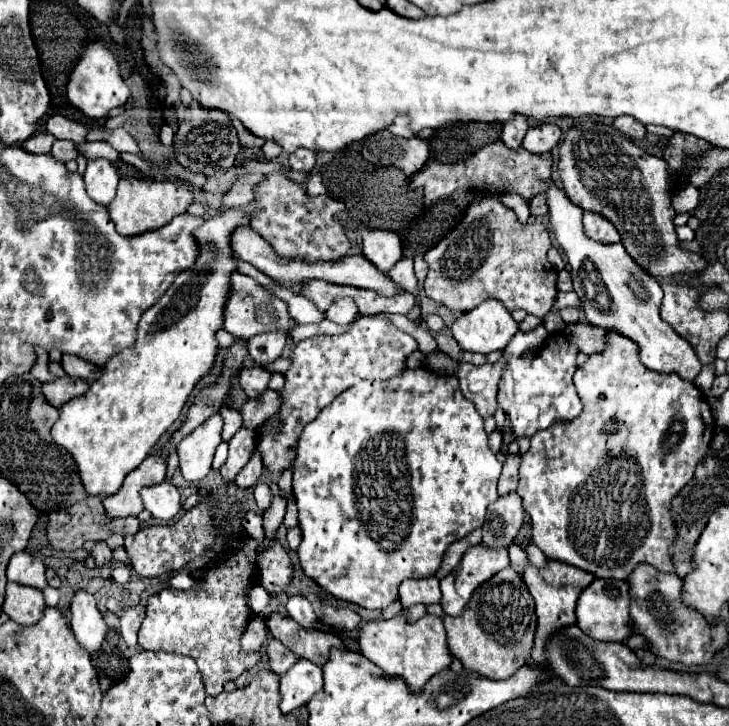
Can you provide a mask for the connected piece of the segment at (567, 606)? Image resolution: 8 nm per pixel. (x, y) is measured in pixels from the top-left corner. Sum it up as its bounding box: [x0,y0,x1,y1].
[523,559,595,663]

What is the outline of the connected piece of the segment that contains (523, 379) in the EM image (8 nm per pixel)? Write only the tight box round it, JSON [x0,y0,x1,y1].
[497,335,583,437]

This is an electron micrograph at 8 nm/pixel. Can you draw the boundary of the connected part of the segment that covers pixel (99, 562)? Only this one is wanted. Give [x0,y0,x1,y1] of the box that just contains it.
[91,541,111,567]

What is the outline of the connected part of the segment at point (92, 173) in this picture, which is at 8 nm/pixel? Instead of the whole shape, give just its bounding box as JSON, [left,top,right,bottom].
[83,159,119,205]

